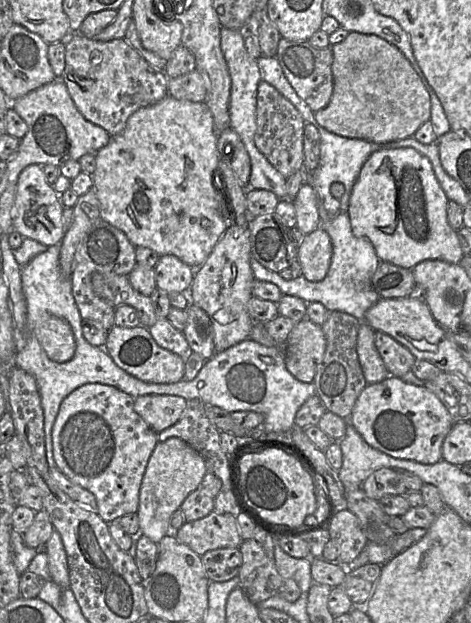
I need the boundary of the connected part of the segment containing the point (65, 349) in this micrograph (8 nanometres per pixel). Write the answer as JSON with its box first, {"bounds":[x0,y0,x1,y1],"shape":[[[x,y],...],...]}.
{"bounds":[34,316,76,363],"shape":[[[50,316],[34,328],[47,356],[59,363],[70,361],[76,352],[76,339],[70,324],[63,318]]]}

